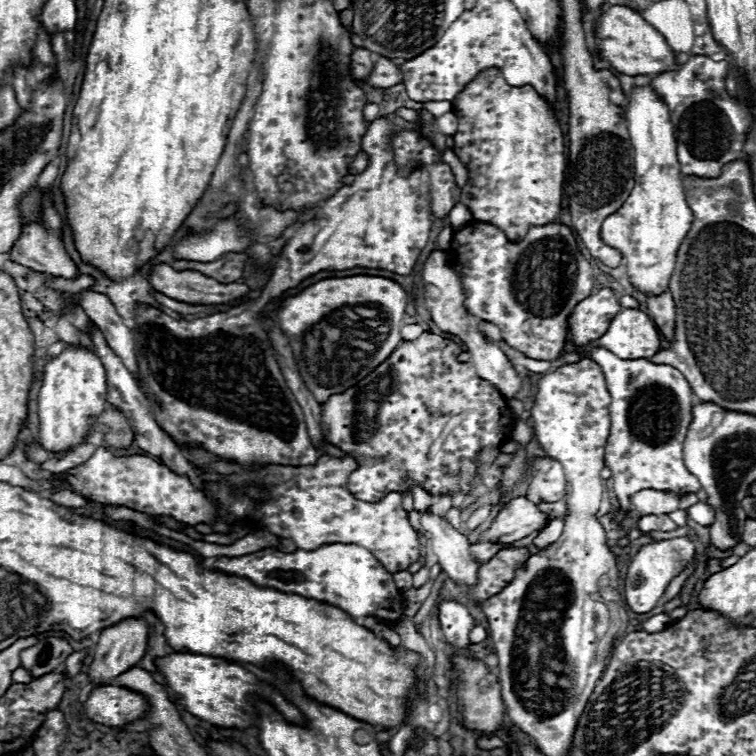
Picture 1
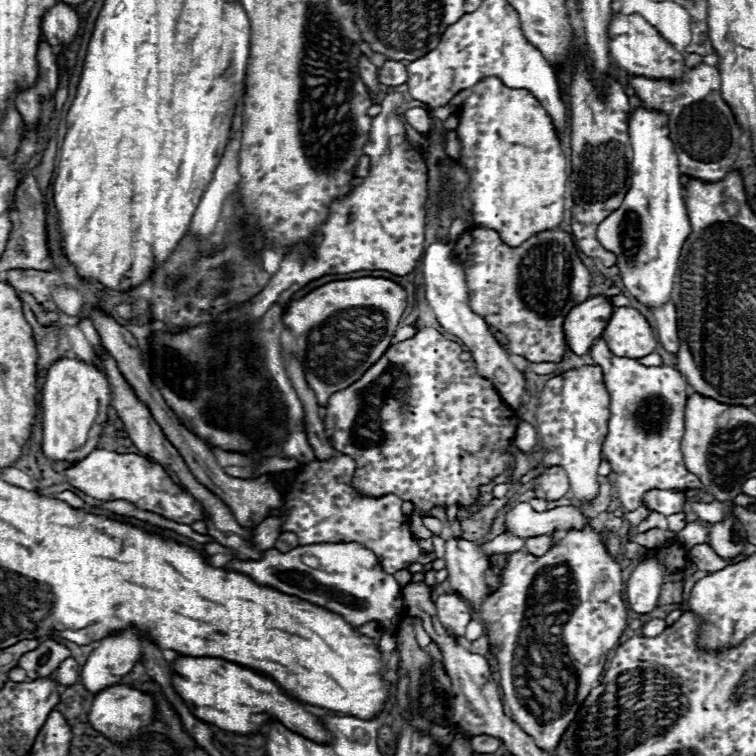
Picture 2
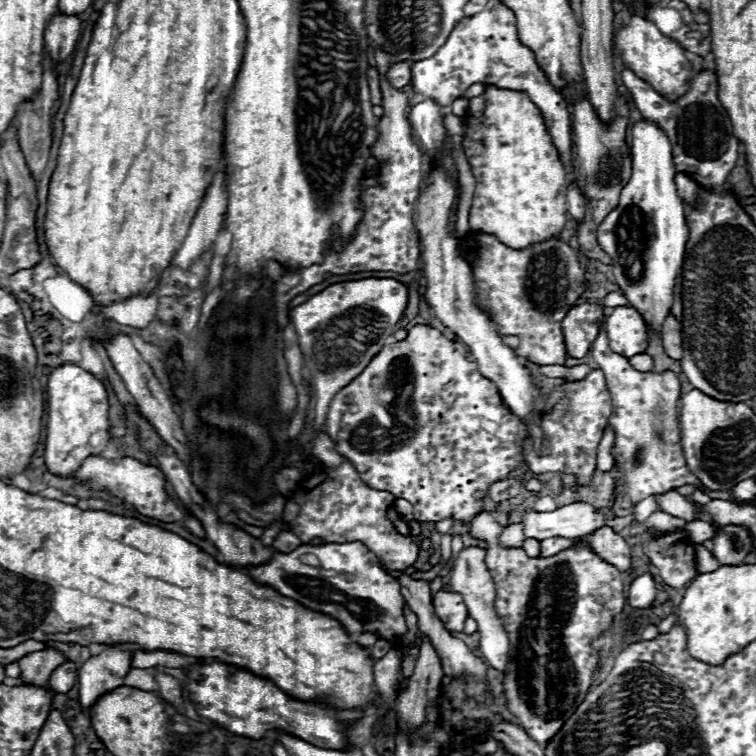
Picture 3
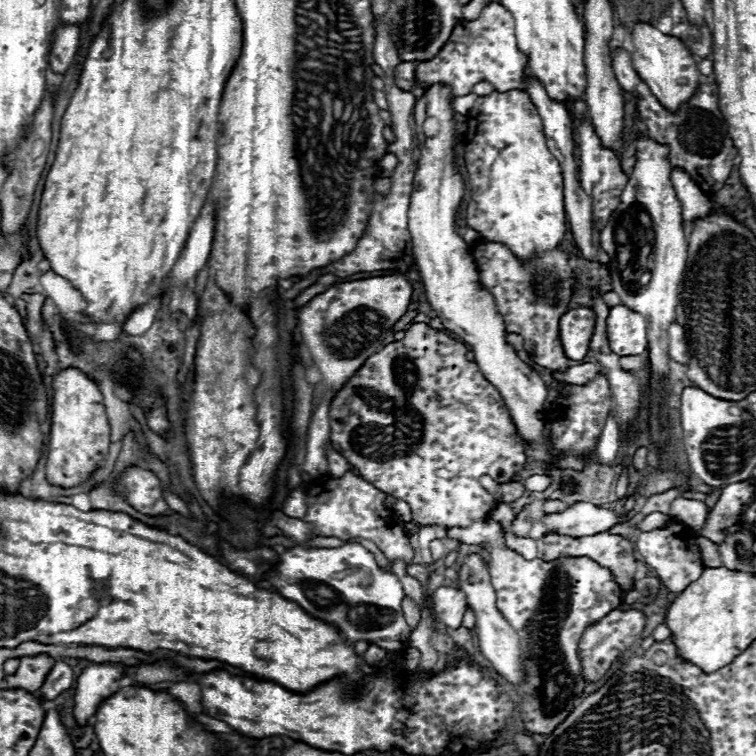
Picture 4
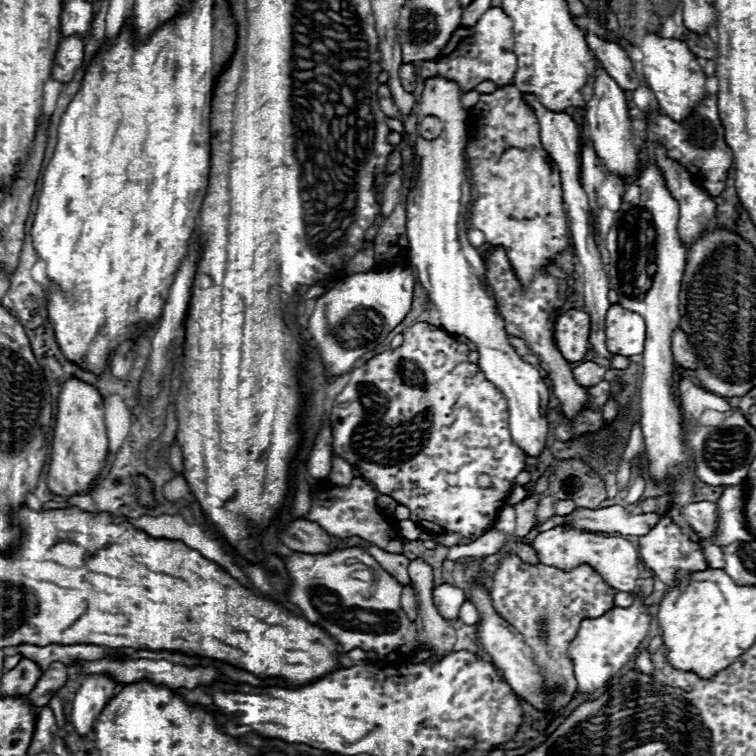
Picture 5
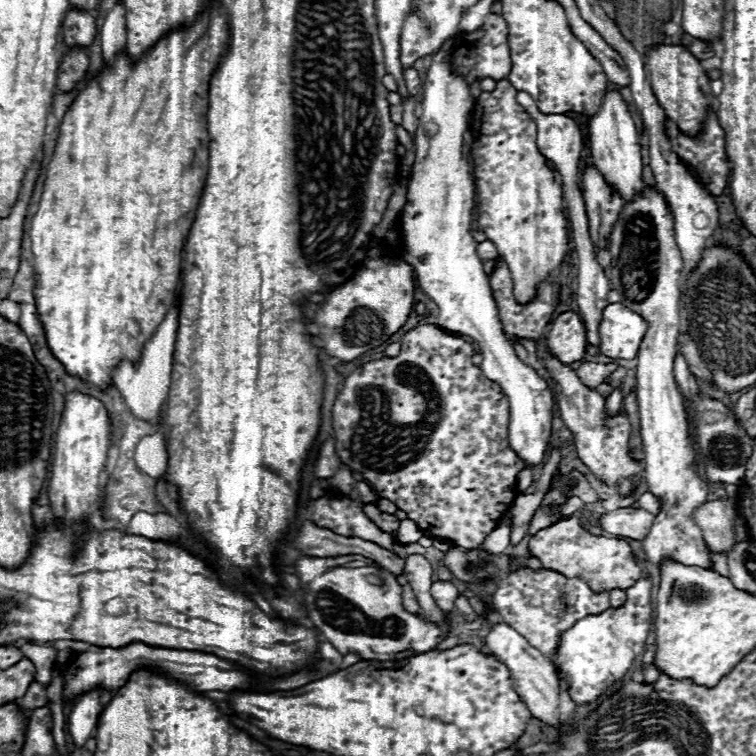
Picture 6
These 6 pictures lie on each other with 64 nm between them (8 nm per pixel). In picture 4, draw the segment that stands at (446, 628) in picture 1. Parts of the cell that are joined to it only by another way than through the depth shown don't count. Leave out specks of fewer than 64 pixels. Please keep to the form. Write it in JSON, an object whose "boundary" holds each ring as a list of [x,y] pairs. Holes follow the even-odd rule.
{"boundary":[[[440,586],[432,594],[434,610],[446,628],[458,628],[462,624],[462,616],[466,610],[466,594],[458,588]]]}

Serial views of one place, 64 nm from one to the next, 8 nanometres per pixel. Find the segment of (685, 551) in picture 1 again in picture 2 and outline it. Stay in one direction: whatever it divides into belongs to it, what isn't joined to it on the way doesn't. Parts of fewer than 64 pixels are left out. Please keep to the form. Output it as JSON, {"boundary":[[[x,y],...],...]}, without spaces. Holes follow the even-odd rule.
{"boundary":[[[692,522],[678,534],[678,540],[686,542],[686,546],[690,546],[690,548],[706,542],[706,538],[708,538],[708,528],[702,522]],[[652,556],[636,566],[626,584],[626,598],[634,612],[646,614],[656,608],[656,600],[660,594],[658,586],[664,584],[664,576],[664,566],[658,564]]]}

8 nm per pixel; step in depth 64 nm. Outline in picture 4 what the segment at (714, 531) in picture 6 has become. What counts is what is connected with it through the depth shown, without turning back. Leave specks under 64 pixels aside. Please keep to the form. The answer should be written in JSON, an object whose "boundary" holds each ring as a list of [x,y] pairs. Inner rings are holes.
{"boundary":[[[676,498],[670,504],[670,516],[678,518],[680,522],[684,522],[686,526],[694,528],[694,530],[702,530],[706,518],[708,518],[710,508],[704,502],[698,500],[686,500],[686,498]]]}

